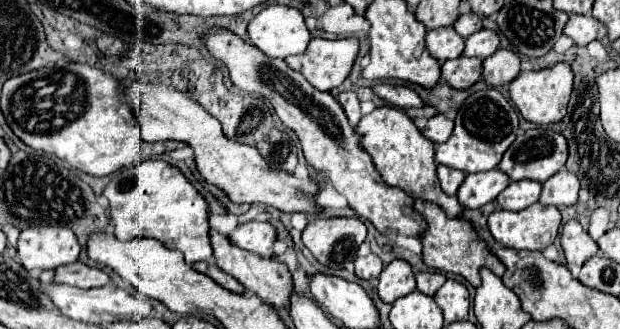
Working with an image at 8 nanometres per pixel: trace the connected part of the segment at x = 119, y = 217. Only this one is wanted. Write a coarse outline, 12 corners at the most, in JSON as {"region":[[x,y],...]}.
{"region":[[175,165],[113,175],[119,241],[213,257],[207,199]]}

